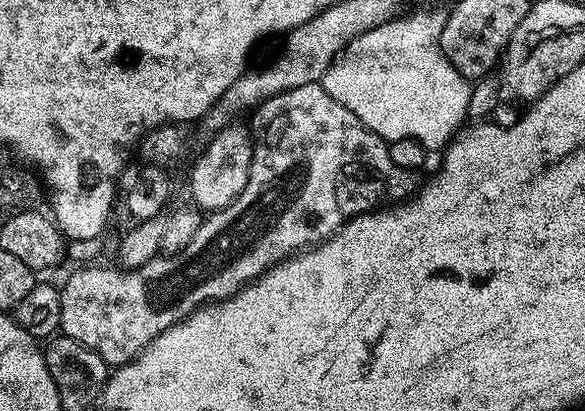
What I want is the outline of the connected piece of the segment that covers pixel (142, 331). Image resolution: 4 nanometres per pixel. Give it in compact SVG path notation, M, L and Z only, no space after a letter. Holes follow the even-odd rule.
M318 83L304 84L301 88L294 88L285 91L281 95L267 99L261 103L255 110L257 115L257 126L261 131L256 131L255 145L253 148L253 167L249 170L249 179L243 188L243 192L239 192L239 196L235 196L235 200L231 200L231 204L227 204L223 209L219 210L219 222L212 213L206 213L201 219L201 227L199 232L195 232L197 242L201 242L201 246L193 246L193 254L197 254L197 258L193 258L193 254L189 254L189 270L185 270L185 274L181 274L181 282L173 282L173 294L177 296L177 306L165 306L165 310L153 310L153 306L145 301L143 293L143 285L141 278L134 276L132 280L125 278L125 286L133 286L133 294L137 294L137 302L133 302L133 306L129 306L129 302L109 302L109 298L117 298L117 275L120 269L109 268L104 270L101 266L85 266L82 270L77 270L69 279L66 280L65 286L60 287L61 291L61 328L60 333L66 338L73 338L79 344L83 344L87 348L91 348L99 357L104 360L106 366L116 368L125 366L140 354L141 349L149 344L151 340L155 340L155 336L159 336L167 328L171 328L177 322L182 322L188 314L194 310L200 310L202 306L218 301L223 298L230 298L236 290L240 290L246 282L256 280L265 273L271 266L282 262L289 255L300 251L302 248L308 248L318 242L329 238L335 231L340 230L354 214L367 214L370 210L380 207L389 200L404 200L418 189L419 182L416 182L414 171L399 168L399 164L395 164L395 160L391 160L391 152L385 139L379 137L375 132L371 132L371 128L367 128L359 120L359 116L355 116L355 112L351 112L351 108L343 108L343 104L339 104L339 100L335 100L323 89ZM129 310L133 310L133 314L137 314L137 318L129 318Z

